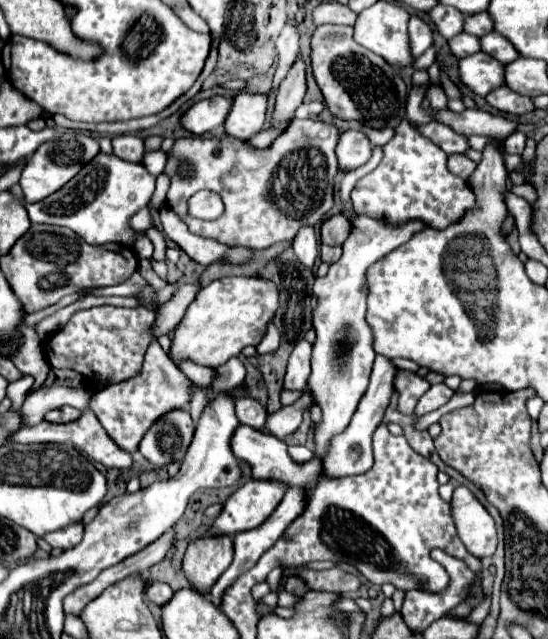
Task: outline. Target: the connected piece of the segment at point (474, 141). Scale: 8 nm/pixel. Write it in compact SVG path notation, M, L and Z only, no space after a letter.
M470 136L468 138L468 142L471 148L478 150L478 151L483 151L485 148L485 145L489 143L493 143L499 151L503 152L503 149L500 145L500 143L494 143L490 138L485 137L485 136Z

